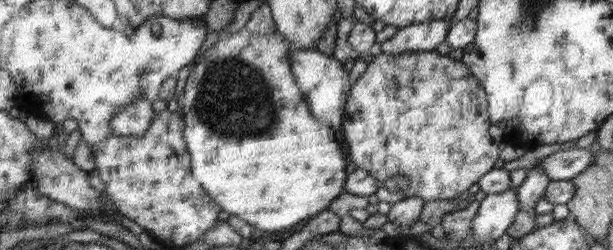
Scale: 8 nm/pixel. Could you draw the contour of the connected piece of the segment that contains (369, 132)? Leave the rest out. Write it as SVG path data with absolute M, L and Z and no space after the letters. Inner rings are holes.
M436 51L388 56L381 53L367 65L364 74L353 81L345 101L340 130L356 168L365 170L382 183L376 192L379 202L392 206L413 197L425 202L453 200L481 180L488 170L492 171L494 162L498 160L498 146L488 134L488 112L485 88L461 61L436 54ZM392 176L404 176L408 180L408 188L391 192L383 183Z

